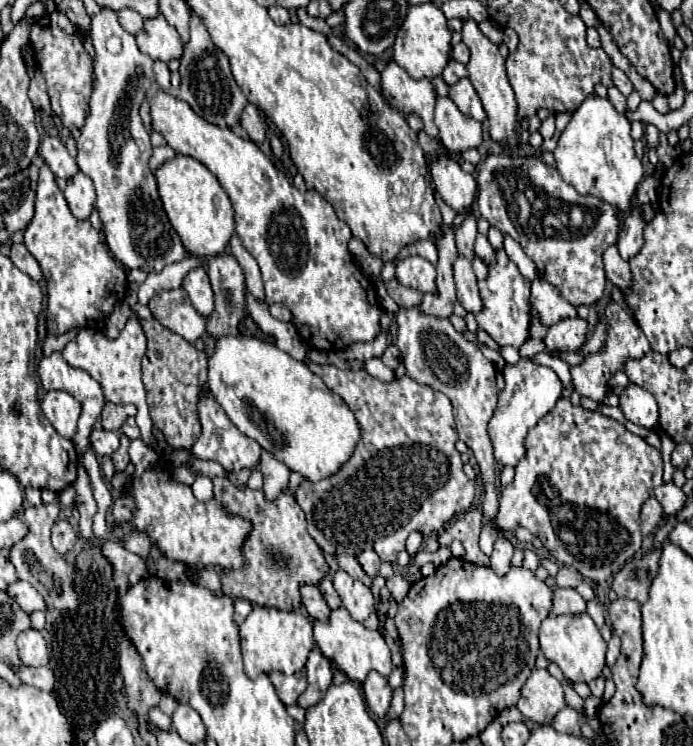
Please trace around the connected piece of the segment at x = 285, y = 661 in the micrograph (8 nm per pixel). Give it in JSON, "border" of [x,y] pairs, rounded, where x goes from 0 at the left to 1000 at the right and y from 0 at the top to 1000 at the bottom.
{"border":[[[368,811],[359,827],[345,838],[345,851],[354,902],[359,910],[368,910],[374,902],[391,899],[405,899],[411,905],[437,899],[443,878],[455,867],[452,838],[440,824],[426,819],[403,819],[394,814]]]}

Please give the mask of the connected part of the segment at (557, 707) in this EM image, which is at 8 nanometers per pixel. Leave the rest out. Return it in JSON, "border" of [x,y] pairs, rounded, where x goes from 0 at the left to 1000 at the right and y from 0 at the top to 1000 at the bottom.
{"border":[[[772,897],[752,924],[746,950],[769,969],[795,969],[815,948],[815,932],[807,910],[789,897]]]}

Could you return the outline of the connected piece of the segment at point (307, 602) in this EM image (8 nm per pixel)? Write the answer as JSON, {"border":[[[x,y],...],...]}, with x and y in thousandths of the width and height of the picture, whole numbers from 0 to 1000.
{"border":[[[437,782],[434,784],[434,808],[452,830],[472,830],[475,827],[475,811],[469,808],[469,803],[463,798],[460,784]]]}

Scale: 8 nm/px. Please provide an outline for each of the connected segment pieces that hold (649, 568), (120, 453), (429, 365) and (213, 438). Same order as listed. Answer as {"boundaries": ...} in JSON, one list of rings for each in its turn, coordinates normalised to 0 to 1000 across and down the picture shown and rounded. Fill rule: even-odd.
{"boundaries":[[[[954,733],[937,736],[925,747],[908,749],[887,771],[882,790],[902,803],[916,803],[922,808],[931,808],[937,803],[937,784],[948,773],[951,765],[951,747],[954,747]]],[[[175,580],[175,597],[172,597],[172,602],[160,610],[160,615],[163,615],[163,621],[166,621],[166,631],[177,631],[177,629],[186,623],[186,610],[183,610],[186,594],[189,594],[189,588]]],[[[605,412],[596,414],[579,414],[570,425],[573,430],[573,465],[582,479],[582,489],[587,495],[587,503],[599,508],[608,516],[616,516],[622,521],[633,521],[642,527],[657,551],[657,564],[659,564],[659,578],[662,588],[674,594],[674,599],[683,605],[688,623],[691,623],[691,637],[700,645],[700,669],[697,669],[697,688],[703,693],[703,701],[697,704],[694,712],[694,739],[700,744],[709,744],[714,723],[723,720],[723,712],[714,706],[711,696],[717,690],[717,677],[720,677],[720,664],[714,658],[714,615],[711,615],[711,599],[709,588],[703,583],[703,567],[711,559],[711,551],[717,546],[717,532],[720,532],[720,513],[717,503],[720,497],[714,495],[711,487],[706,487],[697,473],[691,471],[688,462],[674,457],[665,446],[659,446],[651,436],[648,428],[633,428],[625,422],[613,422],[605,417]]],[[[299,516],[293,519],[293,527],[290,527],[290,535],[287,535],[284,546],[291,578],[287,588],[281,591],[281,597],[276,599],[276,607],[284,615],[319,621],[319,626],[325,631],[342,634],[348,629],[365,629],[374,621],[374,615],[377,615],[377,605],[380,605],[377,597],[371,591],[365,591],[365,588],[354,588],[354,583],[348,583],[342,578],[342,572],[336,572],[336,567],[330,567],[330,559],[325,556],[319,543],[310,538],[310,532],[302,524]]]]}

